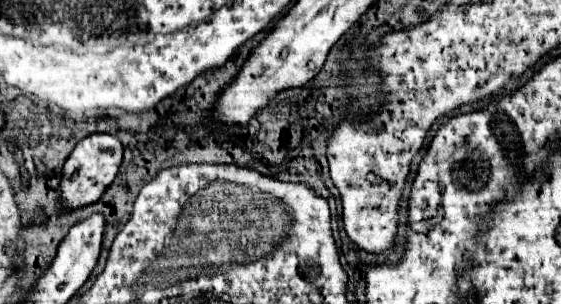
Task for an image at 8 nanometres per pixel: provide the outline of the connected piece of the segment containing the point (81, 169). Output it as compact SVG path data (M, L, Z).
M91 133L85 139L81 139L63 167L63 179L61 179L63 205L75 209L99 201L103 191L113 183L117 169L121 165L121 157L123 157L123 145L117 137L109 133Z

